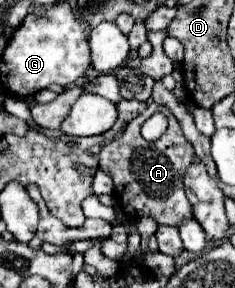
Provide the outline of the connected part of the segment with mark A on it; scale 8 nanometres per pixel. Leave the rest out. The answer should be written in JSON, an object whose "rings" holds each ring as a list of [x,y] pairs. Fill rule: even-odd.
{"rings":[[[150,103],[140,117],[128,123],[122,137],[116,137],[100,151],[100,169],[112,175],[114,195],[120,197],[118,203],[128,219],[152,217],[158,225],[180,227],[180,223],[192,219],[192,205],[188,205],[188,197],[184,195],[184,183],[182,183],[184,173],[192,163],[192,159],[194,159],[194,147],[186,141],[176,117],[162,105]],[[156,111],[164,113],[170,125],[168,131],[158,141],[150,143],[140,135],[140,127]]]}

